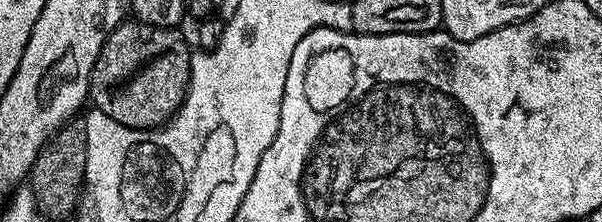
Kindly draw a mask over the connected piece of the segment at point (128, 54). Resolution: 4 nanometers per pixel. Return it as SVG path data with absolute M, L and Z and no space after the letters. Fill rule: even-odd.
M135 18L119 24L106 38L98 54L98 62L94 62L94 70L88 83L88 100L92 104L91 107L127 128L154 129L161 124L167 124L184 102L192 73L193 53L188 52L187 46L174 33L172 28L159 28Z

